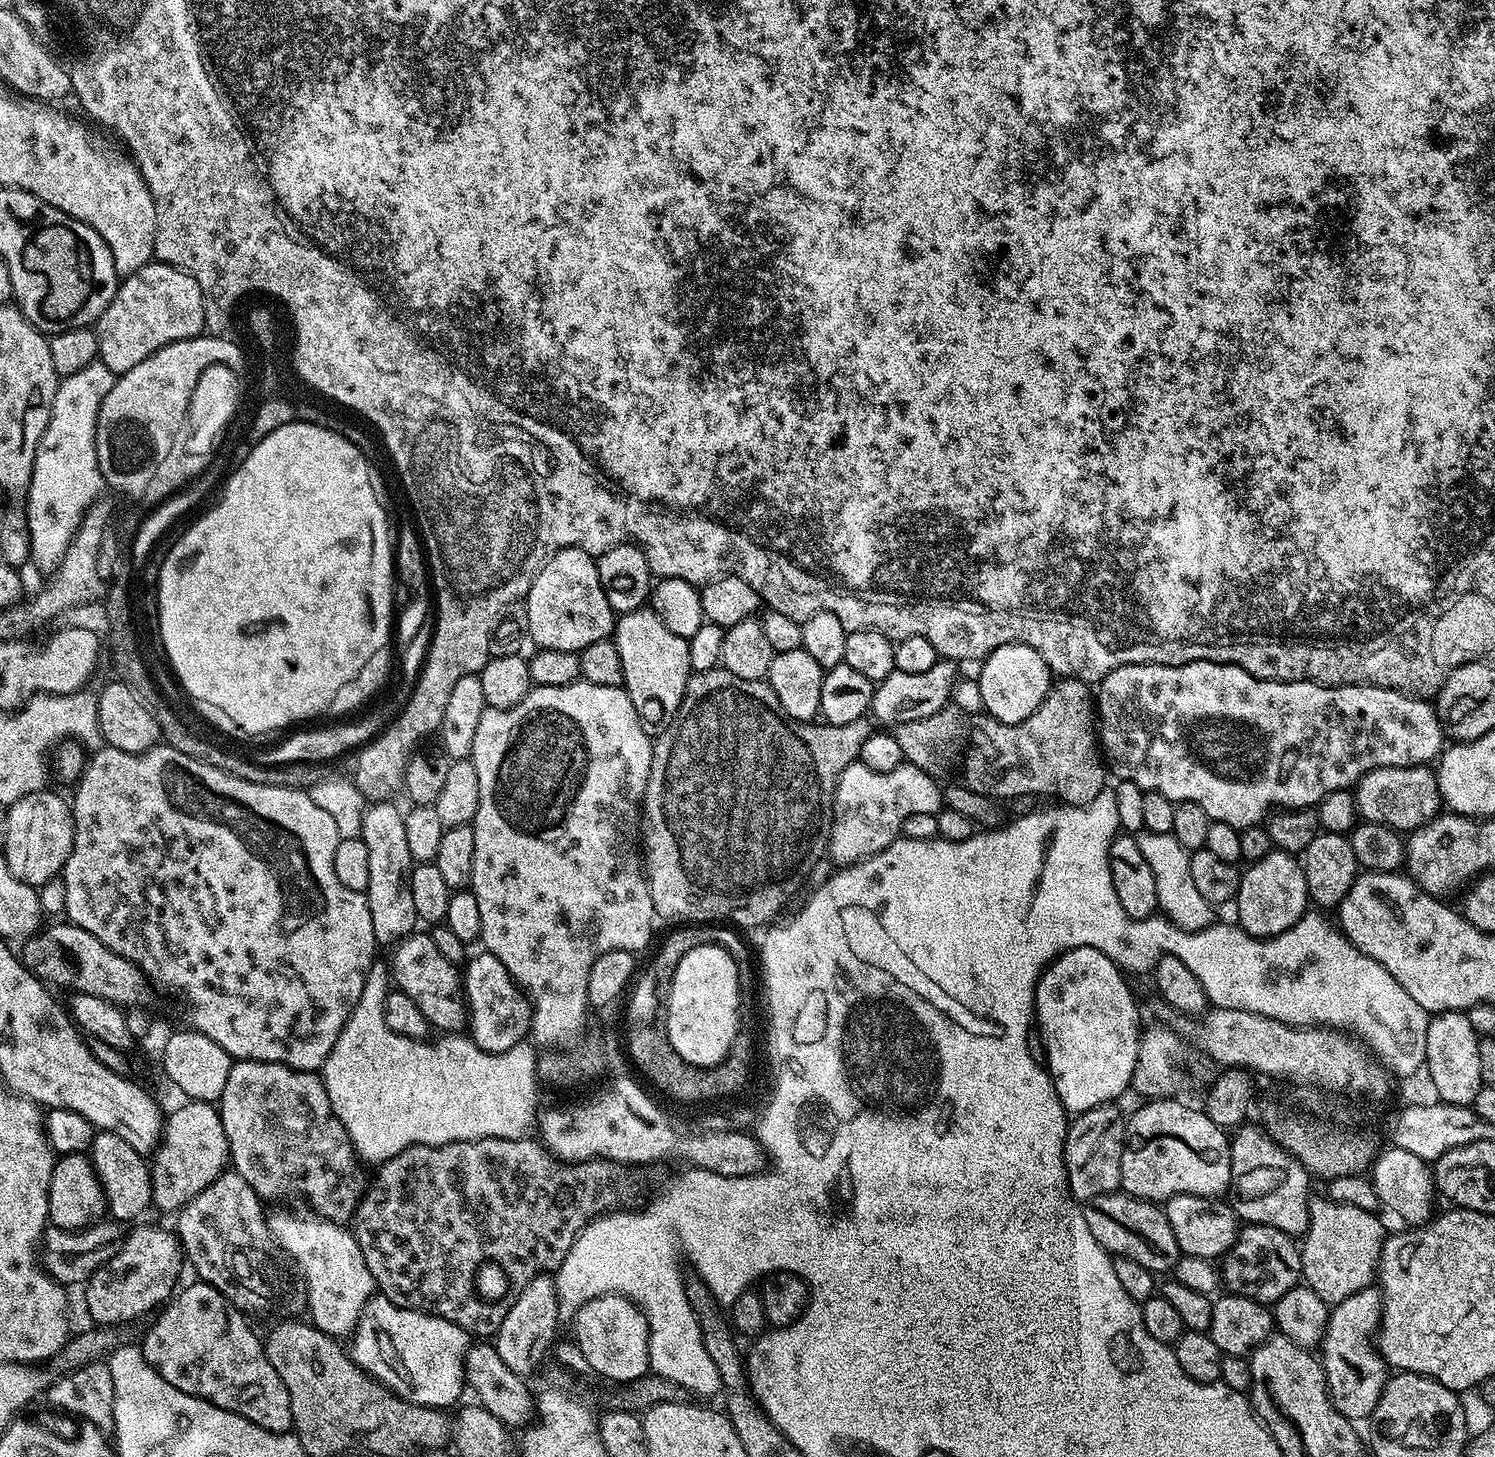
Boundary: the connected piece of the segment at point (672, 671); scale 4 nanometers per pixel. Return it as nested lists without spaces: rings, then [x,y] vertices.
[[[651,606],[623,613],[615,621],[614,639],[618,646],[618,658],[622,658],[622,678],[624,679],[622,687],[638,714],[642,730],[647,736],[655,738],[666,730],[666,726],[670,726],[670,722],[676,716],[688,685],[688,677],[693,673],[690,666],[688,641],[683,640],[678,634],[672,633],[667,626],[664,626],[662,618],[658,618],[658,614]]]

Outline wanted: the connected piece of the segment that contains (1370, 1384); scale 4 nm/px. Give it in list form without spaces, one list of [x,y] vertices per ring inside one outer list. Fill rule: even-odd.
[[[1369,1286],[1331,1305],[1324,1339],[1318,1345],[1318,1359],[1324,1365],[1324,1377],[1338,1414],[1353,1422],[1367,1421],[1378,1406],[1378,1398],[1387,1384],[1390,1369],[1374,1347],[1374,1333],[1380,1326],[1382,1297],[1379,1287]]]

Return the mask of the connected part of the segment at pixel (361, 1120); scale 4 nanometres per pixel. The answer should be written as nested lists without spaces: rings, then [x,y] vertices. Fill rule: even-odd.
[[[370,978],[362,986],[362,994],[346,1026],[342,1026],[342,1034],[338,1034],[338,1042],[334,1042],[334,1050],[330,1050],[322,1069],[332,1115],[346,1126],[346,1134],[350,1134],[350,1142],[361,1161],[379,1166],[415,1144],[439,1146],[482,1138],[520,1140],[524,1120],[528,1120],[528,1108],[532,1108],[532,1104],[540,1108],[542,1104],[542,1096],[536,1093],[537,1049],[525,1042],[510,1046],[510,1050],[487,1052],[479,1048],[468,1034],[444,1034],[437,1044],[394,1034],[394,1030],[386,1026],[384,1000],[390,984],[384,980]]]

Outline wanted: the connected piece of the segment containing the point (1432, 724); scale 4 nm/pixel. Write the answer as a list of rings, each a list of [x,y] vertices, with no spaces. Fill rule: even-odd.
[[[1195,660],[1189,664],[1123,664],[1114,670],[1110,670],[1110,674],[1106,674],[1101,678],[1098,687],[1094,692],[1094,711],[1098,717],[1098,743],[1103,759],[1106,761],[1107,767],[1116,775],[1117,781],[1129,780],[1134,782],[1139,788],[1145,792],[1161,792],[1166,794],[1166,798],[1170,798],[1173,802],[1185,800],[1186,802],[1198,802],[1198,806],[1202,806],[1202,810],[1206,810],[1209,818],[1218,822],[1226,822],[1226,826],[1234,826],[1238,829],[1257,827],[1273,811],[1274,805],[1277,809],[1282,808],[1307,808],[1309,806],[1319,805],[1322,798],[1326,798],[1326,794],[1330,794],[1339,788],[1351,789],[1357,784],[1367,772],[1375,768],[1389,768],[1390,766],[1402,766],[1409,768],[1415,764],[1428,764],[1435,761],[1441,755],[1442,749],[1446,744],[1446,733],[1443,723],[1438,718],[1435,707],[1427,699],[1419,696],[1408,696],[1405,692],[1395,692],[1389,688],[1379,688],[1373,684],[1337,684],[1335,686],[1325,686],[1316,683],[1314,680],[1259,680],[1251,676],[1246,670],[1242,670],[1236,664],[1218,664],[1215,660]]]

